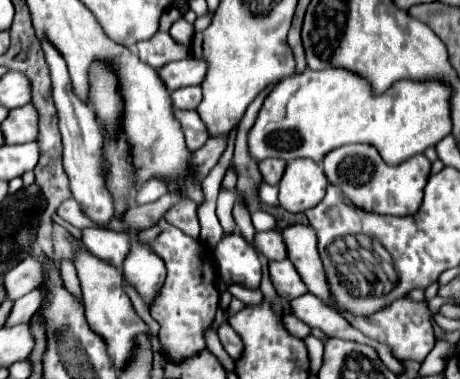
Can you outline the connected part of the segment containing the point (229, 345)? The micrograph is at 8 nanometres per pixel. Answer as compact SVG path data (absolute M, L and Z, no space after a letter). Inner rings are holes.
M225 322L221 324L221 328L217 330L219 338L221 338L221 344L225 348L225 352L233 358L233 360L239 360L241 358L241 352L243 352L243 344L241 344L241 338L237 336L237 332Z

